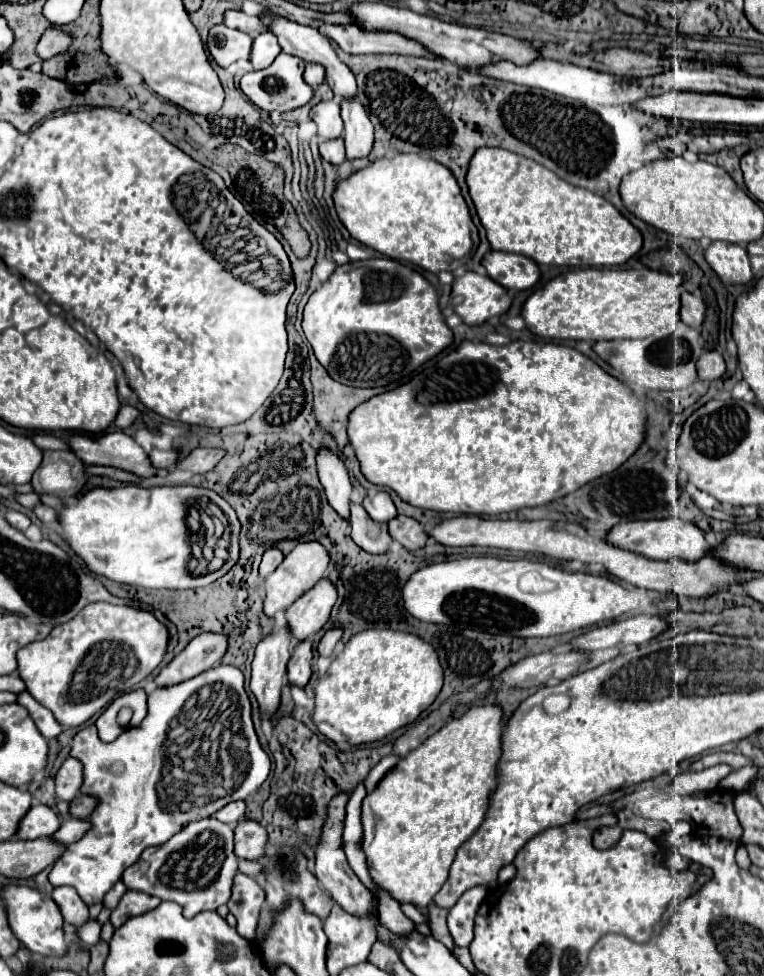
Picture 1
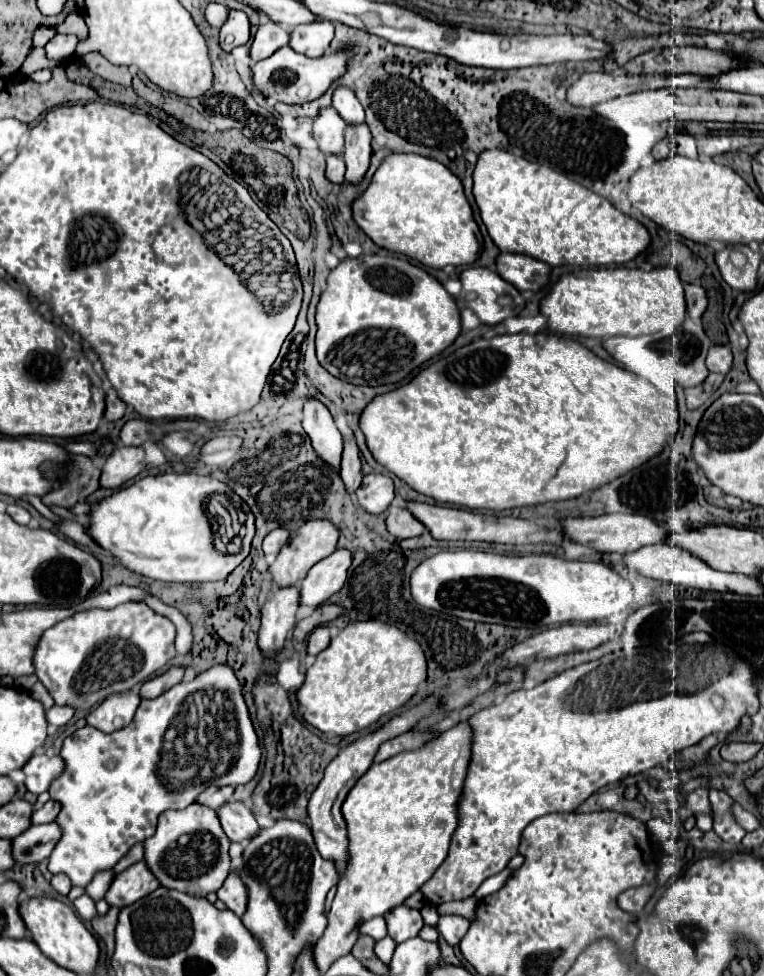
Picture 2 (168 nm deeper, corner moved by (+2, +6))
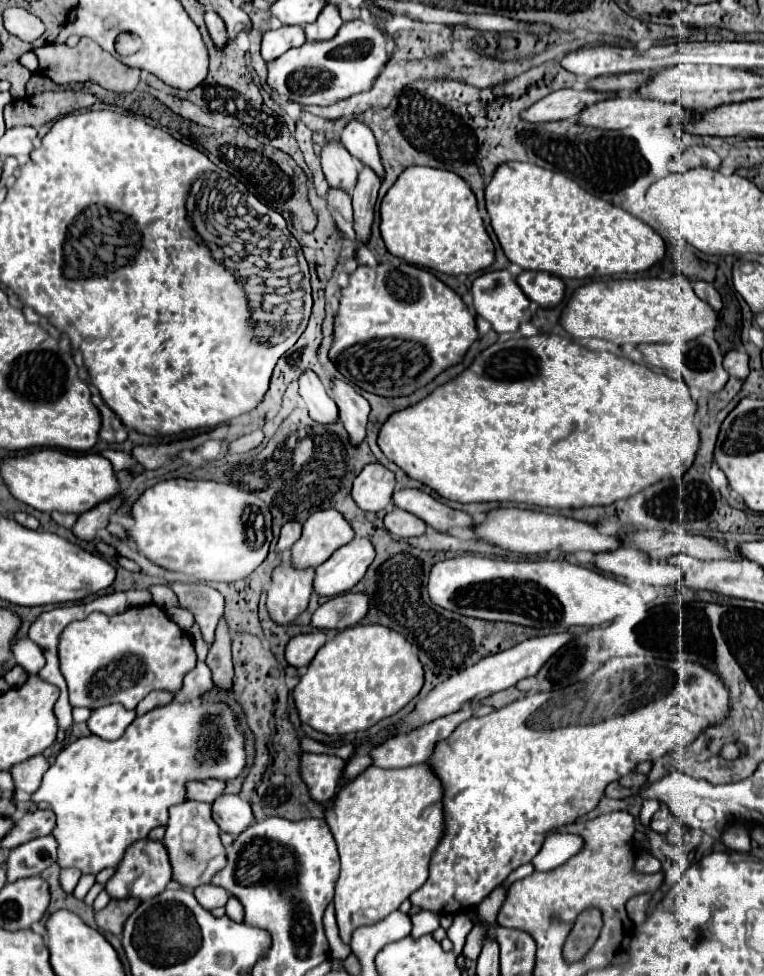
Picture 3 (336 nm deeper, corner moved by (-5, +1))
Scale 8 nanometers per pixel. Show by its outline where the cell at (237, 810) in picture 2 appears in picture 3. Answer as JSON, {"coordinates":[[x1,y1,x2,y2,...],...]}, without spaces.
{"coordinates":[[228,793,220,795,218,801,214,801,212,817,216,819,218,827,230,835,240,835,244,833,244,829,248,829,248,825,254,823,250,803,244,801,240,795]]}

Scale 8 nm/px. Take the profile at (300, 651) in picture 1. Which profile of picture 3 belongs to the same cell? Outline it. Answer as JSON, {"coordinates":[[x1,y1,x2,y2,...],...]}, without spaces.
{"coordinates":[[342,593,320,605,312,615,316,629,346,629,356,625,368,611,368,597,364,593]]}

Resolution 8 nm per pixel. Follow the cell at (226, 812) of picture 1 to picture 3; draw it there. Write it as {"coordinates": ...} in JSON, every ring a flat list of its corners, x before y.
{"coordinates":[[194,781,188,787,188,799,212,805,224,793,224,789,226,789,224,781]]}

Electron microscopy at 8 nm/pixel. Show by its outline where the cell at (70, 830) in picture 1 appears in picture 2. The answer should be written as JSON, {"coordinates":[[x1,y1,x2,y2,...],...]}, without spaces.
{"coordinates":[[55,822,29,826,17,838,11,840,13,858,17,864,39,864,49,858,57,840,61,838,61,828]]}

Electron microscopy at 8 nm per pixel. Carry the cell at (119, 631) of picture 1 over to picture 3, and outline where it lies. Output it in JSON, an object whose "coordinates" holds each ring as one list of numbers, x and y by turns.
{"coordinates":[[152,603,132,607,118,615,90,613,82,621,72,621,60,635,58,659,60,671,68,683,72,707,86,707,94,711,110,703,122,703,126,709,136,709,136,705,154,689,180,689,184,675,196,665,196,651,188,635,164,613,162,607]]}

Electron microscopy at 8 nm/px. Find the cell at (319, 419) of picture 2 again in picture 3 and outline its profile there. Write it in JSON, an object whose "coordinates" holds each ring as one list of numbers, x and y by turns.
{"coordinates":[[304,373,300,377,300,395,314,421,322,425,332,425,338,421,338,407,328,397,326,385,314,373]]}

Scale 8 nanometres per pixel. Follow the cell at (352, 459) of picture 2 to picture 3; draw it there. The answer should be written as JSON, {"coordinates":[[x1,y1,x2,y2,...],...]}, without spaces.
{"coordinates":[[342,379,332,381,332,393,340,409,340,421,350,435,350,443,358,447,366,439,366,421,368,421,370,405,360,393,356,393,354,385]]}

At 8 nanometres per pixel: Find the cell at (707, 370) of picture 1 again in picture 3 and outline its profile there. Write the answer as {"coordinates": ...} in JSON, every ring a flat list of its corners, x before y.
{"coordinates":[[728,351,724,355,724,369,728,375,736,377,736,379,746,379,748,377,748,355,742,351]]}

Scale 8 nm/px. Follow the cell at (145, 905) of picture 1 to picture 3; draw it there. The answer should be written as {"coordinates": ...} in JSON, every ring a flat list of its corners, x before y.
{"coordinates":[[138,841,128,849,128,855,124,855,124,861,120,861,120,867,116,869,116,875,106,883,106,891,112,899,150,899,162,893,168,883,172,881,172,867,168,865,168,853,164,853,164,845,160,841]]}

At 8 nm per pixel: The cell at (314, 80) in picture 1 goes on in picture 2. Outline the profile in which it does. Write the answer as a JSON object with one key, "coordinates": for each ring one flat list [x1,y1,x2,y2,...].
{"coordinates":[[317,20,313,24,299,24,291,32,289,46,305,56,317,58,329,50,329,44,333,40,333,22,329,20]]}

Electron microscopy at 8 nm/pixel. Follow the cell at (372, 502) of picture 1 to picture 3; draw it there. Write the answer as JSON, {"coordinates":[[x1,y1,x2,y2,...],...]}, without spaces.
{"coordinates":[[370,463,356,477,352,487,352,499,362,511,378,513,392,503,394,489,394,473,382,467,380,463]]}

